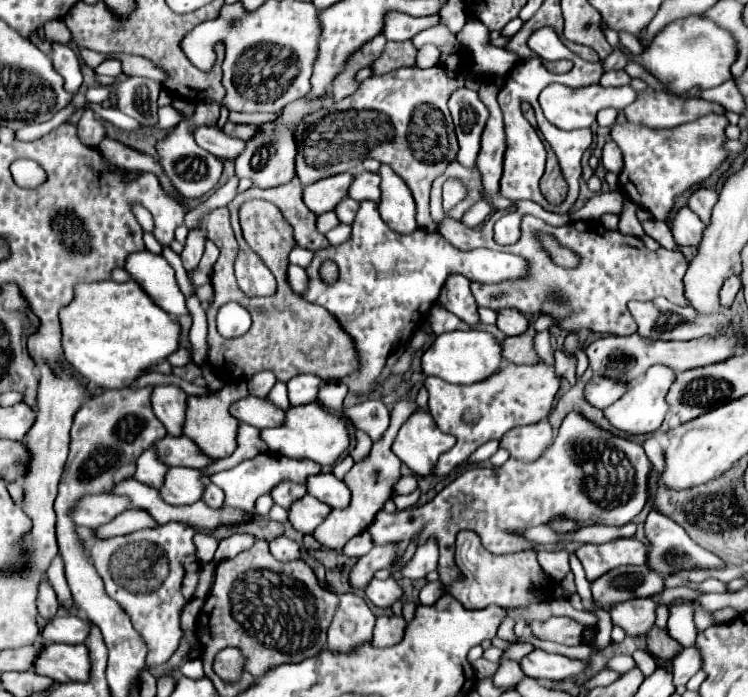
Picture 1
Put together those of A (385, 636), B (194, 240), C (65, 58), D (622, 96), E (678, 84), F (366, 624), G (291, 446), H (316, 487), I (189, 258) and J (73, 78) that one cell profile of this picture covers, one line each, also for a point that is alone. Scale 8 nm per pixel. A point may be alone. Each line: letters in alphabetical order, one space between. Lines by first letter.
A
B I
C J
D
E
F
G
H

